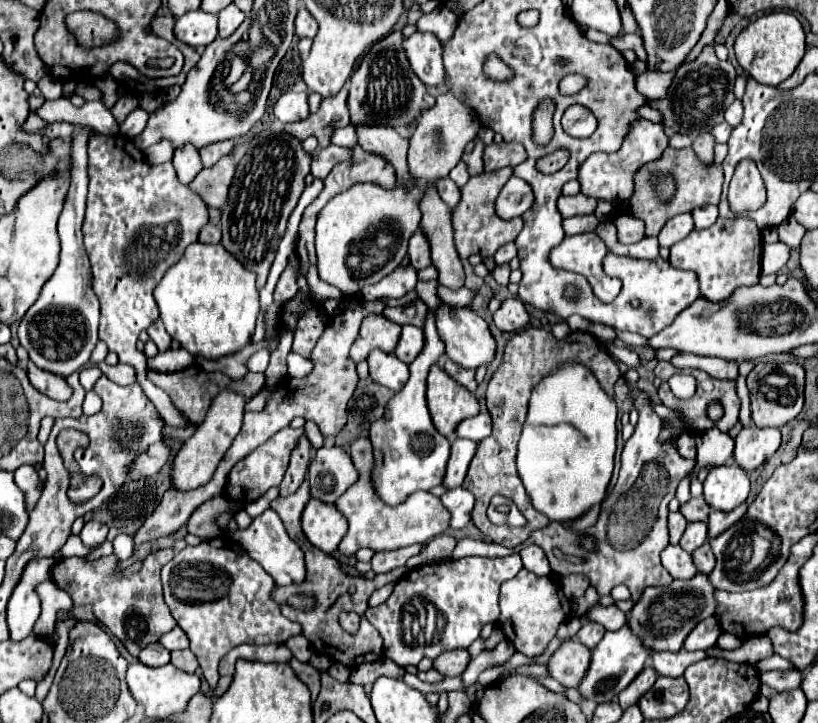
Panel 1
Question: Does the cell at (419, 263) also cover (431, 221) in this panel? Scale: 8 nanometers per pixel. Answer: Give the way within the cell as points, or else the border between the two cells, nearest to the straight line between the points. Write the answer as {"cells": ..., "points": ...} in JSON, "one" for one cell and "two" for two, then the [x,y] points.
{"cells":"two","points":[[420,228],[424,230],[425,235],[428,237],[430,243],[432,264]]}

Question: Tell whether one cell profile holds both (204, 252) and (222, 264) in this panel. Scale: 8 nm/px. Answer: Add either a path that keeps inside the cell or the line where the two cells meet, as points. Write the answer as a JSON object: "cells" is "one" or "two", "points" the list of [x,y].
{"cells":"one","points":[[215,257]]}

